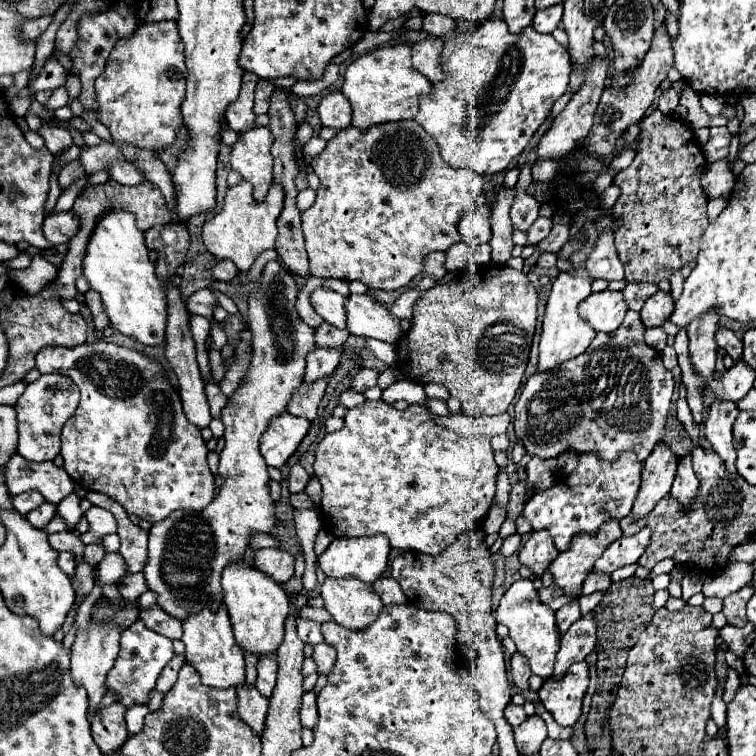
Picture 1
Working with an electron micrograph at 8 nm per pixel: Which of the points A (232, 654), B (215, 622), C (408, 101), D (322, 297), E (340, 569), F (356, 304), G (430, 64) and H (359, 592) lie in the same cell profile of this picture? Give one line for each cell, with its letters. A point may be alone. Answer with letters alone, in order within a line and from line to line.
A B
C
D
E
F
G
H

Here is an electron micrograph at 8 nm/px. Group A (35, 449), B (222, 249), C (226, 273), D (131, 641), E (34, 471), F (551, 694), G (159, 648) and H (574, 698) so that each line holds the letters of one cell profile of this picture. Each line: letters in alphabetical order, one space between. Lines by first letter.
A
B
C
D G
E
F H

